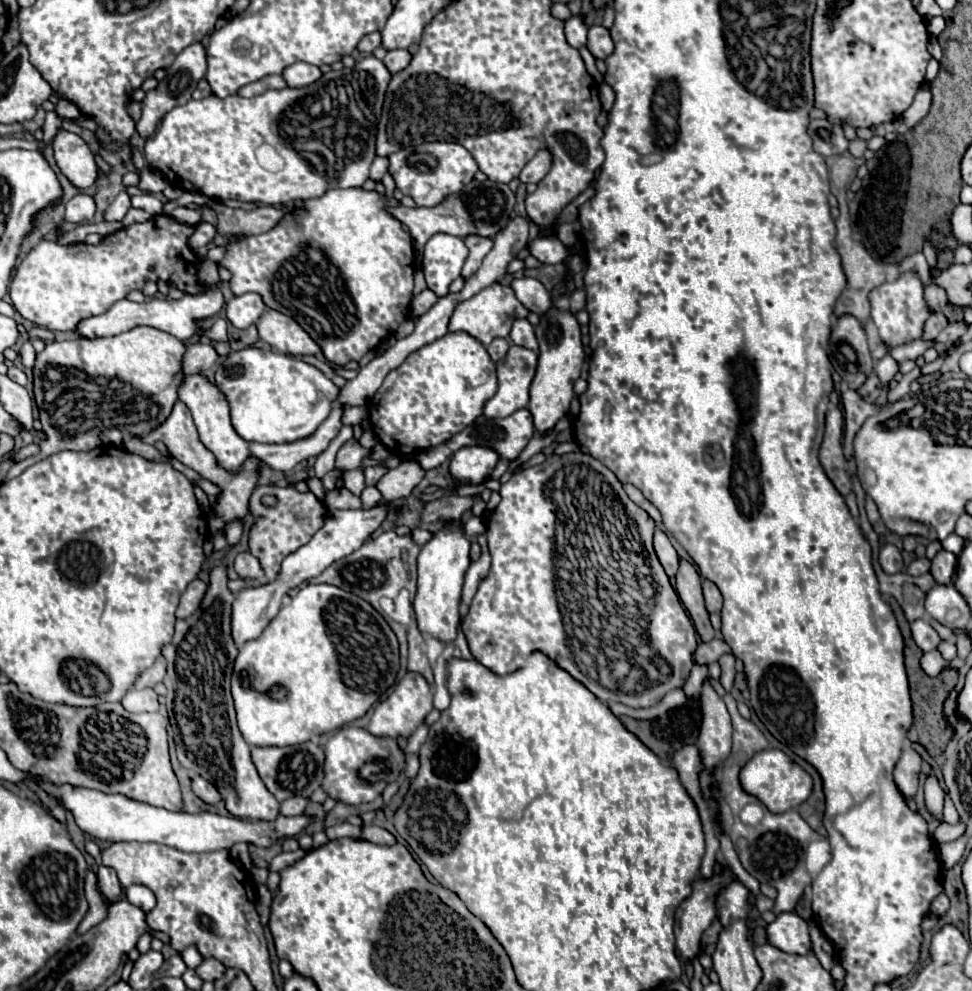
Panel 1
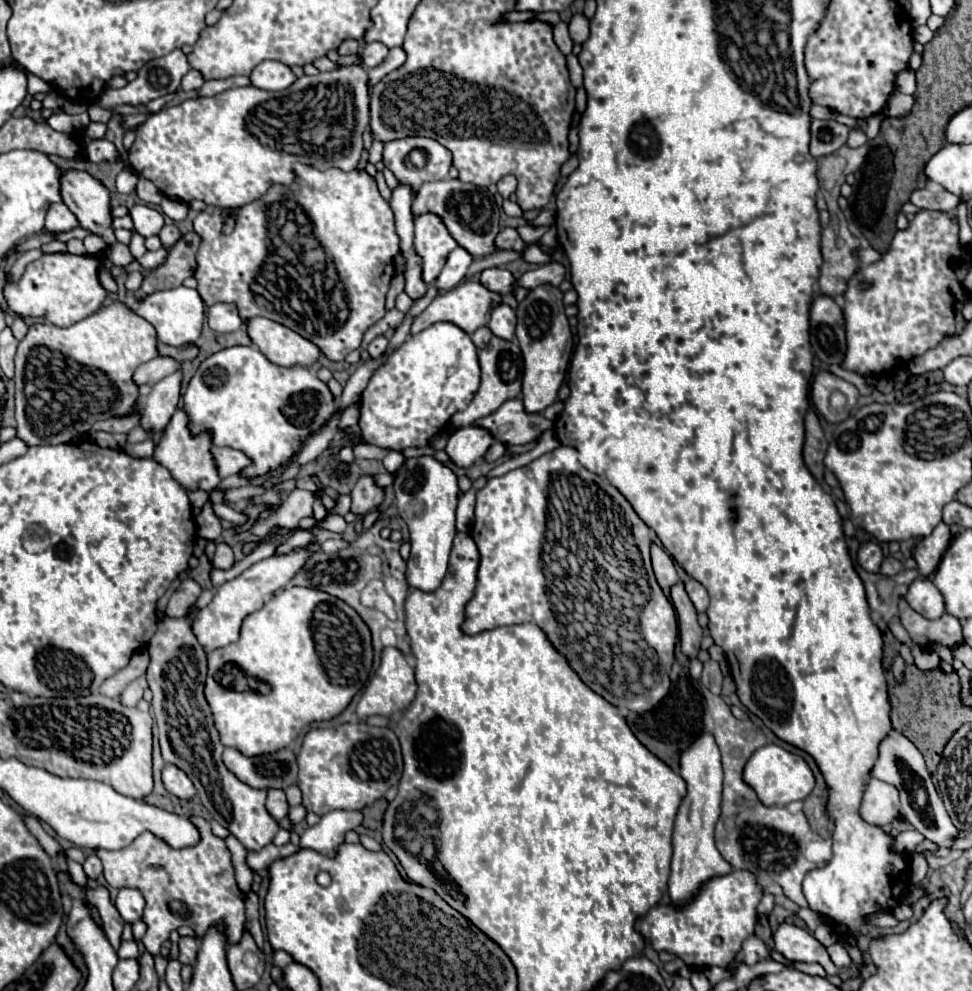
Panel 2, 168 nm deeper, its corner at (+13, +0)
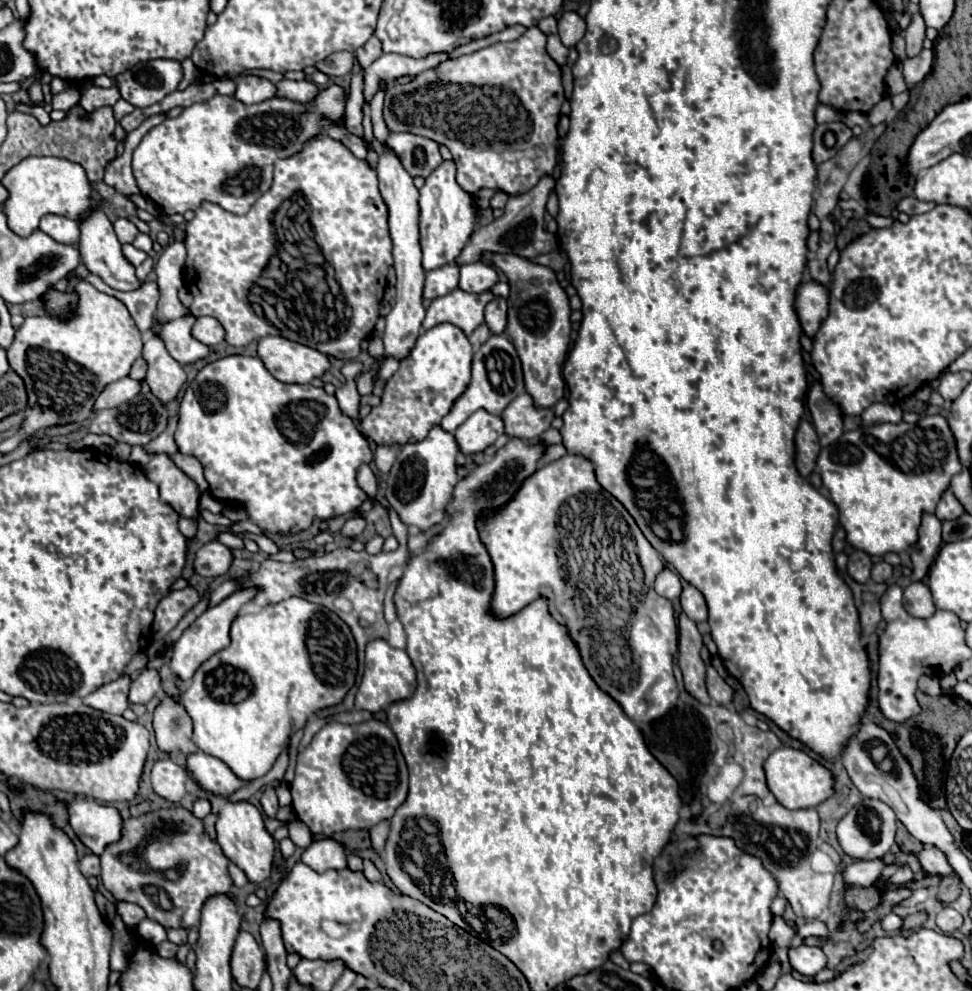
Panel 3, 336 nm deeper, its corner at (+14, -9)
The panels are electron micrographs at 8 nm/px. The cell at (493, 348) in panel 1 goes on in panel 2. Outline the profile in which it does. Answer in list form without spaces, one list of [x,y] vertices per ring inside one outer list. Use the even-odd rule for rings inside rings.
[[[479,328],[473,336],[471,336],[471,340],[473,340],[473,344],[477,346],[477,350],[481,350],[481,346],[487,346],[489,344],[489,340],[491,340],[491,330],[489,328]]]

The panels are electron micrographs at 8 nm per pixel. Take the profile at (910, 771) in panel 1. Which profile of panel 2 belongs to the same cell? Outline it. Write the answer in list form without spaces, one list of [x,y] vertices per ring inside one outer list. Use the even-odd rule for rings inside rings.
[[[871,778],[859,808],[861,818],[875,826],[887,826],[897,818],[899,808],[901,808],[901,802],[899,802],[897,788],[877,778]]]

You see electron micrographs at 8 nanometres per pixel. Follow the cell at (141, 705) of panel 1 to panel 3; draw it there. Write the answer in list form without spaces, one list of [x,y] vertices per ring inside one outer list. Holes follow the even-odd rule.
[[[142,669],[130,685],[130,703],[148,703],[160,691],[160,675],[156,669]]]

